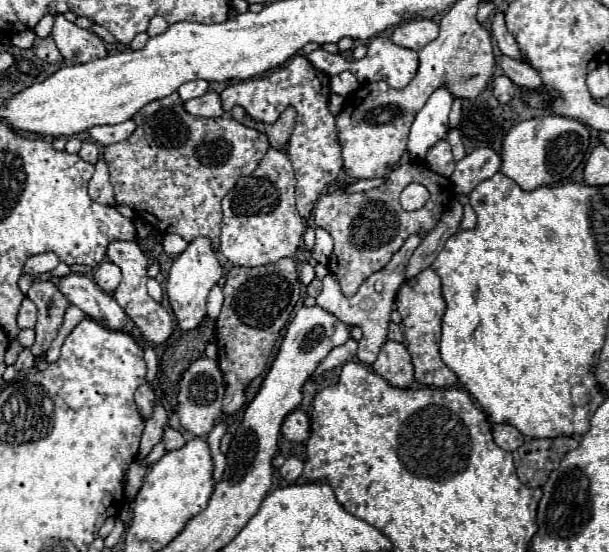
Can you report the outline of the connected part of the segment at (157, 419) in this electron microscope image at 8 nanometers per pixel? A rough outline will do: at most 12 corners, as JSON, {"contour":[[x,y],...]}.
{"contour":[[157,400],[145,422],[139,456],[161,440],[167,412]]}

